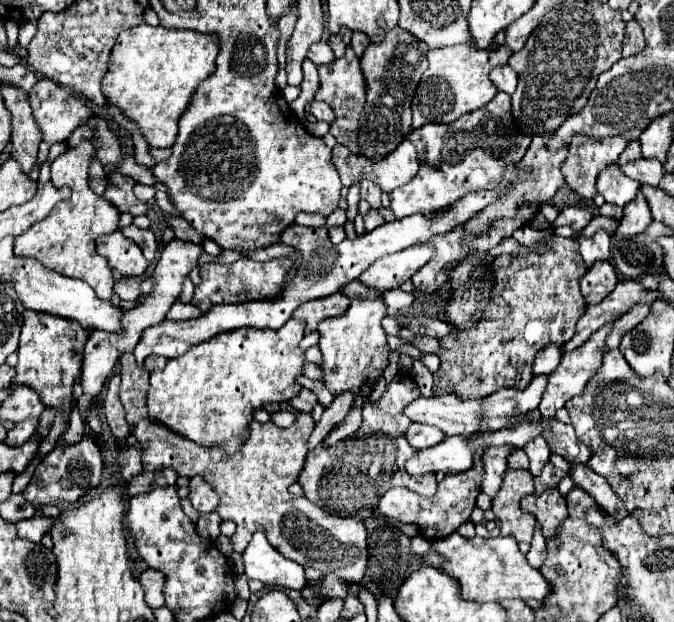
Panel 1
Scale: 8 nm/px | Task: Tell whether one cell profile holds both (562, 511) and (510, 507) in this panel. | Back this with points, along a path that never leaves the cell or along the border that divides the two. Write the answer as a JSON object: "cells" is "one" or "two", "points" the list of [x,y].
{"cells":"two","points":[[536,492],[533,494],[528,494],[528,496],[522,498],[521,507],[522,510],[531,512],[536,517],[538,526]]}

